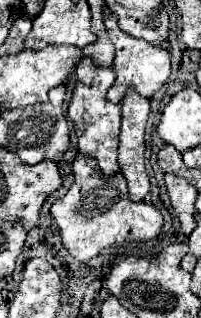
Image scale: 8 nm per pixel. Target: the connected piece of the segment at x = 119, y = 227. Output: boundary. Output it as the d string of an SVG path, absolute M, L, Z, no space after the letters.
M78 155L72 163L74 169L74 183L68 189L68 193L52 203L52 217L56 219L56 225L60 229L60 237L68 253L88 263L92 257L96 257L104 247L118 245L124 241L150 241L156 239L162 227L162 215L160 211L146 201L132 201L122 173L114 173L112 177L102 175L100 169L94 169L90 177L94 179L92 189L96 191L82 191L82 155Z

